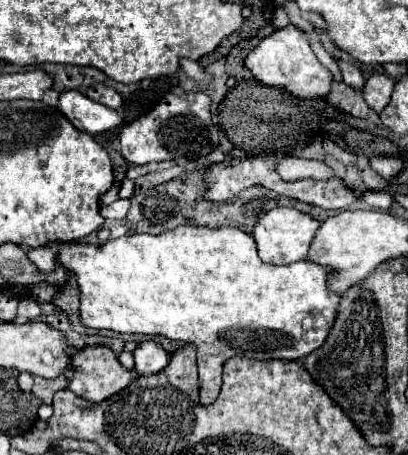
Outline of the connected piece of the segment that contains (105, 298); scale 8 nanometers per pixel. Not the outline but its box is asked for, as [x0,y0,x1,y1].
[26,224,340,406]

